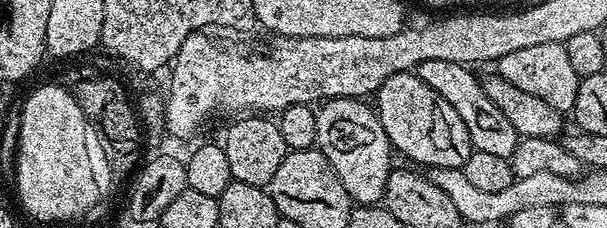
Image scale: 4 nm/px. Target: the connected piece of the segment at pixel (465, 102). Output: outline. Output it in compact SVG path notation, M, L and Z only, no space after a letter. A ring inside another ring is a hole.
M440 60L420 62L416 69L420 82L424 82L424 86L432 86L432 90L436 90L436 94L440 94L440 98L444 98L444 102L448 102L452 110L456 110L456 114L460 114L460 122L464 122L468 130L473 151L508 158L516 150L520 139L516 126L512 126L508 118L504 118L504 114L496 107L496 102L492 102L492 98L484 94L481 79L470 72L473 71L467 65Z

